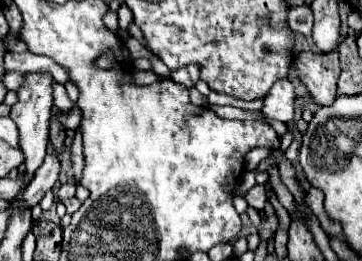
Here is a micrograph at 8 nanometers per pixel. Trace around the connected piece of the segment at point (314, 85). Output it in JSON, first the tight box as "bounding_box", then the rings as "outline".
{"bounding_box":[293,49,339,106],"outline":[[[338,49],[333,52],[293,52],[293,64],[299,80],[307,86],[309,94],[319,106],[331,104],[337,94],[339,76]]]}

